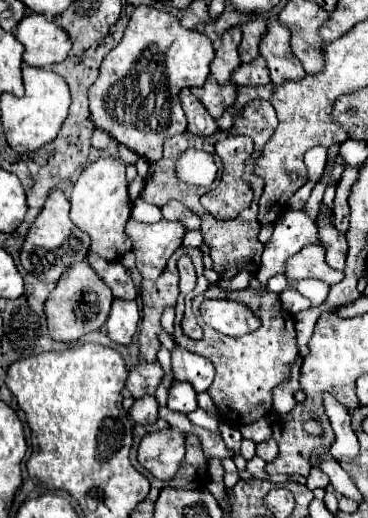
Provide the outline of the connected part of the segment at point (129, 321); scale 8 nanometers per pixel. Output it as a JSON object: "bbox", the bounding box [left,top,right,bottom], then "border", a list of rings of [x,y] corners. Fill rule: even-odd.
{"bbox":[105,299,139,347],"border":[[[115,299],[111,305],[109,319],[105,323],[105,331],[109,339],[127,347],[133,341],[133,335],[137,333],[137,325],[139,325],[137,303]]]}

